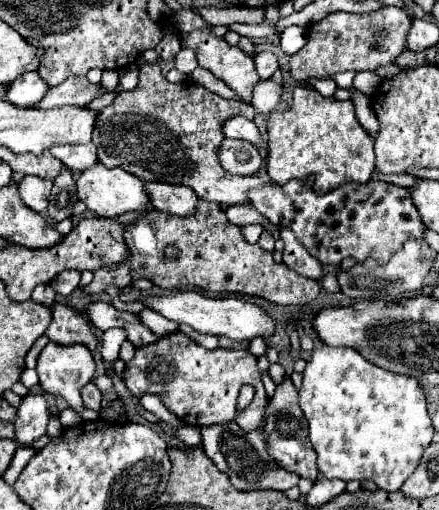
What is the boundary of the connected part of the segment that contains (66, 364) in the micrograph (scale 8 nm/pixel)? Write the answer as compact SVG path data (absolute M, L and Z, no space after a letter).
M50 342L42 354L38 356L38 366L36 366L36 372L40 376L40 386L44 392L48 394L54 394L54 396L62 396L66 398L66 402L78 412L84 421L95 422L99 420L100 414L96 411L88 410L84 407L82 396L80 396L80 390L84 384L92 382L94 378L94 370L96 370L96 364L94 364L94 358L90 354L90 350L82 344L72 344L72 346L62 346L62 344L56 344L56 342Z

